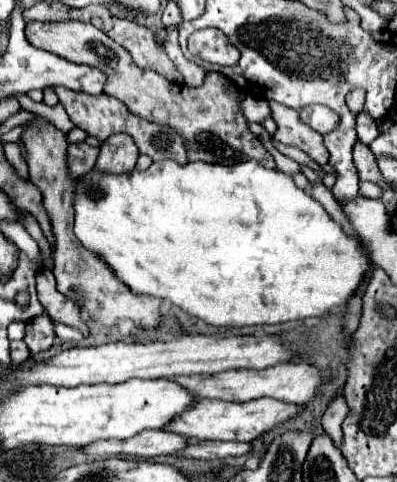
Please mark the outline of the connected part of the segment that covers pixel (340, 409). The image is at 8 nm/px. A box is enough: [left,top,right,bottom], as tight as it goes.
[321,395,347,449]

